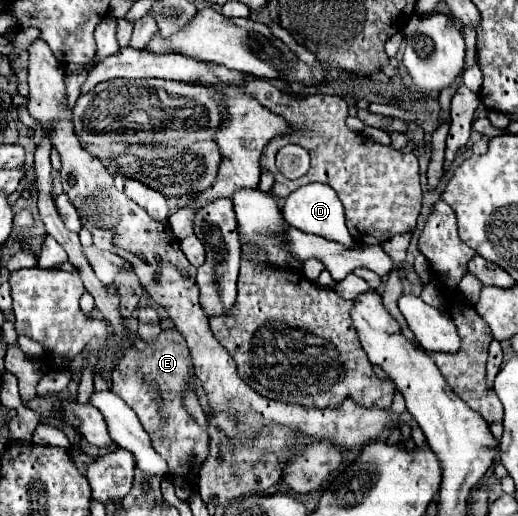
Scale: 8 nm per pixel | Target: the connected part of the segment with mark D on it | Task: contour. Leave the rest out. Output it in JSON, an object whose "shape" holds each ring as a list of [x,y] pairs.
{"shape":[[[307,184],[307,186],[299,186],[295,192],[291,192],[285,200],[285,206],[281,208],[283,212],[283,218],[289,226],[293,228],[299,228],[303,232],[309,232],[309,234],[317,234],[317,236],[323,236],[327,240],[333,240],[333,242],[339,242],[343,244],[345,248],[353,248],[355,242],[345,226],[345,216],[343,216],[343,204],[341,200],[337,198],[335,190],[331,190],[327,184]]]}

